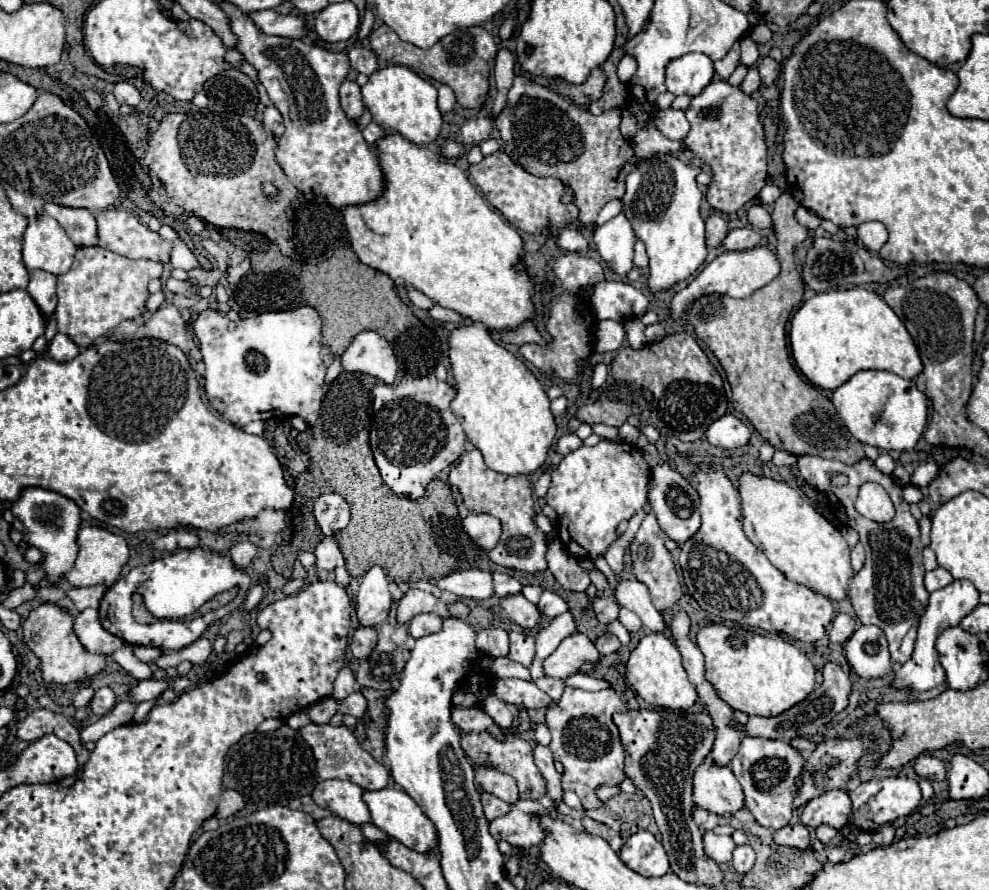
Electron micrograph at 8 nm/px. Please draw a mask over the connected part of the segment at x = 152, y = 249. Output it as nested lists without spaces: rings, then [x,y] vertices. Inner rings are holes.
[[[109,208],[97,214],[99,246],[127,258],[149,258],[169,262],[171,244],[157,232],[145,228],[135,216]]]

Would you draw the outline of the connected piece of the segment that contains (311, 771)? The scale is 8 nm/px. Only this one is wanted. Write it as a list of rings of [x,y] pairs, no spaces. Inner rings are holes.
[[[283,724],[275,732],[253,732],[245,734],[237,744],[233,744],[225,758],[223,786],[237,790],[247,802],[253,802],[257,808],[267,806],[287,806],[291,800],[309,796],[319,782],[315,772],[315,758],[309,748],[309,766],[307,766],[307,742],[299,736],[299,730]]]

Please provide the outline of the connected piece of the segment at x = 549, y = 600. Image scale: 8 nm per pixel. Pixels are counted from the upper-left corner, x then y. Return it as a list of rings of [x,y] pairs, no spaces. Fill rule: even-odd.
[[[545,590],[545,592],[541,594],[541,600],[539,600],[537,608],[551,620],[551,618],[557,618],[559,614],[565,612],[565,600],[563,600],[561,596],[557,596],[555,592]]]

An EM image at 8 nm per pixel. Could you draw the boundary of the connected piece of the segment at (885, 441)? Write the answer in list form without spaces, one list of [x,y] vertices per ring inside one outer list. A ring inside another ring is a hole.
[[[861,370],[833,392],[833,404],[847,430],[863,444],[881,450],[911,450],[927,426],[927,396],[911,380],[883,370]]]

